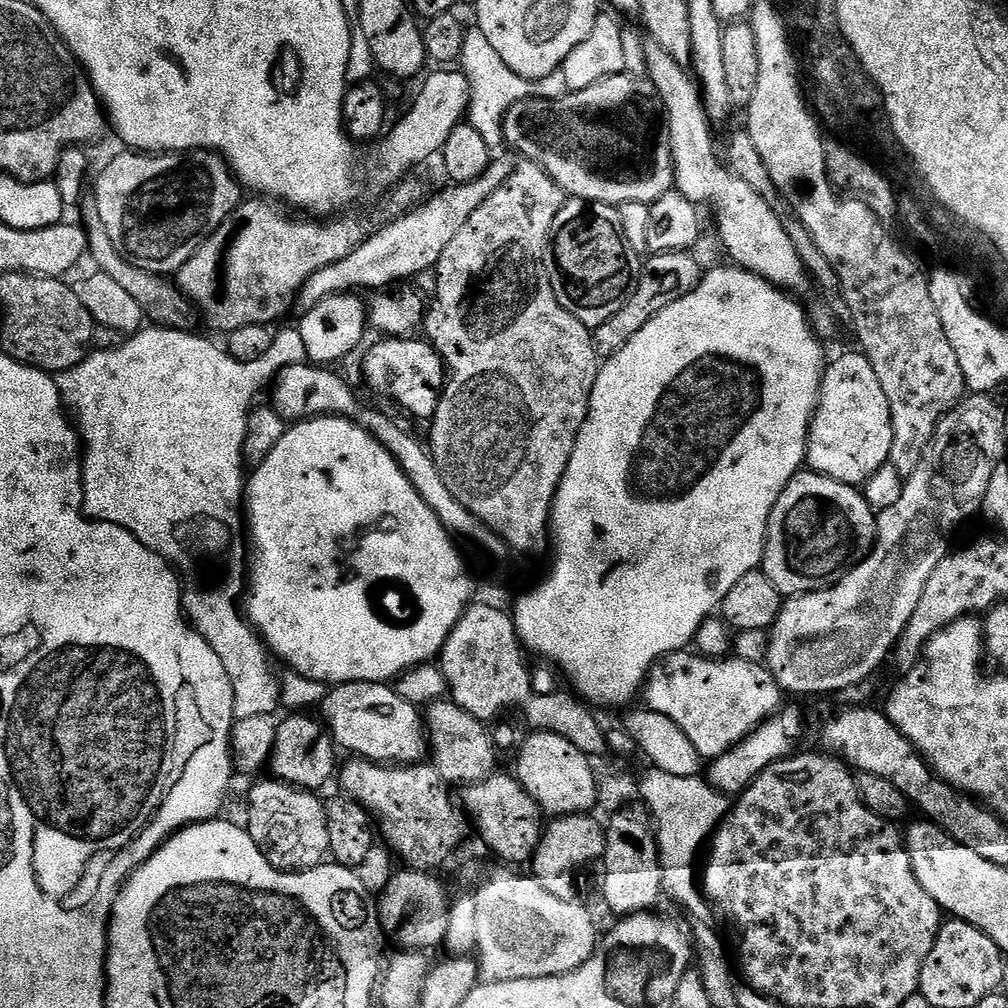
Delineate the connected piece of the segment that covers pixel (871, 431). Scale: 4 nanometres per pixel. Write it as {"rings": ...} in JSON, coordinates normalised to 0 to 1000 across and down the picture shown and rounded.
{"rings":[[[856,348],[841,349],[822,360],[813,380],[813,399],[806,423],[802,426],[800,460],[805,467],[833,477],[834,481],[852,481],[857,468],[857,452],[873,452],[885,446],[883,399],[875,388],[875,379]]]}

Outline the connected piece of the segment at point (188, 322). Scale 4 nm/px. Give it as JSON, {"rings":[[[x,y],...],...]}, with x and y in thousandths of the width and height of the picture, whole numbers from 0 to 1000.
{"rings":[[[84,193],[77,209],[81,217],[81,225],[87,234],[86,253],[95,261],[94,265],[105,271],[121,288],[129,291],[141,304],[144,314],[152,322],[161,325],[172,325],[178,329],[190,329],[194,320],[199,320],[200,314],[193,302],[179,289],[178,285],[170,277],[154,270],[143,270],[137,264],[133,264],[124,254],[109,240],[109,232],[105,232],[105,224],[101,224],[101,212],[97,212],[94,193]]]}

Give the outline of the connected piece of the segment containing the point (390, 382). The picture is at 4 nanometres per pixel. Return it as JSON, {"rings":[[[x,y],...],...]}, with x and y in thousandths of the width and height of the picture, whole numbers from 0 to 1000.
{"rings":[[[377,335],[361,353],[361,377],[382,398],[396,401],[402,410],[421,419],[435,407],[437,391],[442,380],[440,356],[421,335]]]}

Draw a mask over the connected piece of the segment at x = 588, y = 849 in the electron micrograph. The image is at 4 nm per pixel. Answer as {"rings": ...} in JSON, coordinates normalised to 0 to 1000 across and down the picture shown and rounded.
{"rings":[[[587,808],[554,810],[545,813],[539,822],[536,838],[526,854],[526,862],[528,861],[526,865],[539,882],[550,887],[551,891],[570,894],[573,889],[571,868],[582,857],[587,857],[590,853],[592,856],[598,850],[600,822],[588,810]]]}

